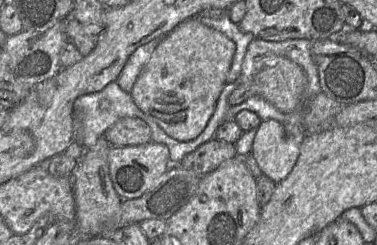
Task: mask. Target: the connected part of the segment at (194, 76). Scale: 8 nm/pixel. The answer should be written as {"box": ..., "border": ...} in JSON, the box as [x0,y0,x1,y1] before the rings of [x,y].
{"box":[131,17,236,141],"border":[[[199,17],[180,23],[160,39],[138,79],[131,96],[137,107],[178,141],[191,141],[205,129],[225,86],[236,44],[223,33],[205,25]]]}

